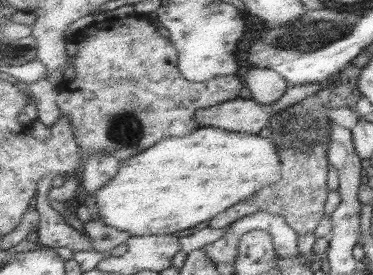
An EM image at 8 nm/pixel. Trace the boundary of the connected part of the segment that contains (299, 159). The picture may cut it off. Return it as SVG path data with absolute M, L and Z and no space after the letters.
M313 103L295 104L284 109L275 116L271 115L269 129L271 136L268 137L278 147L281 157L282 179L259 192L257 197L251 197L247 203L239 203L231 206L219 217L209 220L208 227L213 229L225 229L233 225L235 221L248 215L269 211L275 215L282 215L289 226L293 227L300 235L314 232L321 219L326 217L326 201L330 195L327 187L327 175L329 175L329 141L331 141L331 124L328 119L325 105L311 107Z

